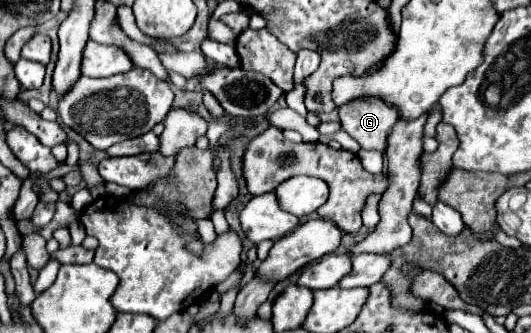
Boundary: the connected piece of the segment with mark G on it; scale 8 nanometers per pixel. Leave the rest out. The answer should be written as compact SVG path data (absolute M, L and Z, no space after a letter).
M378 99L350 101L340 107L342 129L360 143L362 149L386 151L386 139L398 119L398 111Z

